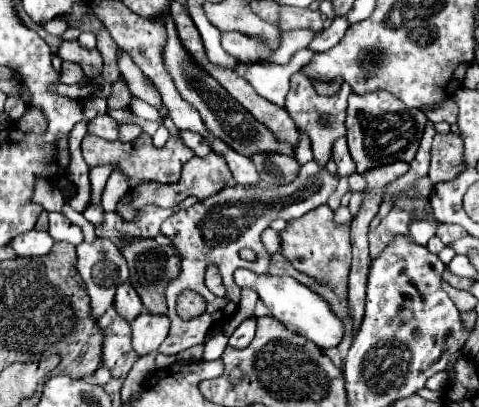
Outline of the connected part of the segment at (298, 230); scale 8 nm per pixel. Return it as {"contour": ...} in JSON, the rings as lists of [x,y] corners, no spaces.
{"contour":[[[322,204],[310,212],[306,212],[298,220],[286,222],[286,228],[280,230],[280,254],[302,274],[308,274],[328,286],[332,292],[338,294],[338,298],[346,298],[348,292],[348,272],[350,272],[350,224],[336,224],[334,212],[328,204]]]}

